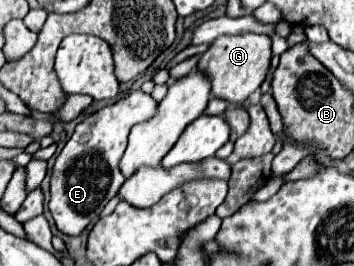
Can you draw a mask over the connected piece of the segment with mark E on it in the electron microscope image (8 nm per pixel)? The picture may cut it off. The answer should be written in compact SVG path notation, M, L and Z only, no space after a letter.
M136 90L124 100L86 116L76 126L72 138L66 142L64 150L54 162L50 182L50 212L54 216L56 228L62 234L78 236L90 222L98 220L108 200L118 194L120 186L124 184L124 176L120 174L118 162L126 150L128 132L134 124L152 118L156 110L158 102L150 94Z

